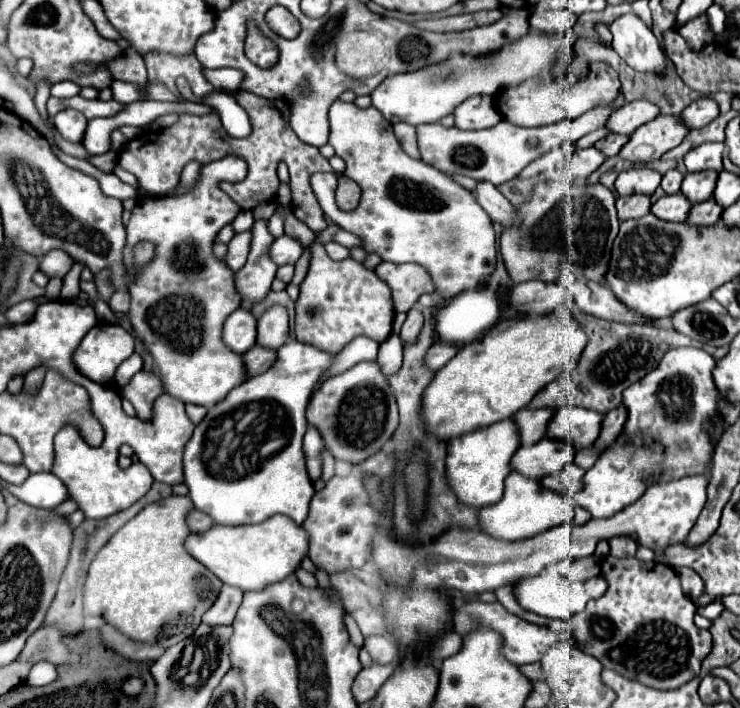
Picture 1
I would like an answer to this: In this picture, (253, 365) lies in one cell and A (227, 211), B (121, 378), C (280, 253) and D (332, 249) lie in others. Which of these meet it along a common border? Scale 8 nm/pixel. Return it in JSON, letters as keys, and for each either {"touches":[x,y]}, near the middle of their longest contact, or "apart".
{"A":{"touches":[243,366]},"B":"apart","C":"apart","D":"apart"}

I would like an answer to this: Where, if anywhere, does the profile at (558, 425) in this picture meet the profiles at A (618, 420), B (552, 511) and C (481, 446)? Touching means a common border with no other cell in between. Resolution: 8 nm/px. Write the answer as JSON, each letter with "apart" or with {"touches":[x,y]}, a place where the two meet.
{"A":{"touches":[599,430]},"B":"apart","C":"apart"}

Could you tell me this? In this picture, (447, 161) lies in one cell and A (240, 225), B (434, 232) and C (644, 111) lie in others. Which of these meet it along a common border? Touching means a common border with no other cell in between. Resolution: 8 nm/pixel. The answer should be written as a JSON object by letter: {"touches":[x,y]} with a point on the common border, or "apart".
{"A":"apart","B":{"touches":[435,167]},"C":{"touches":[607,117]}}

